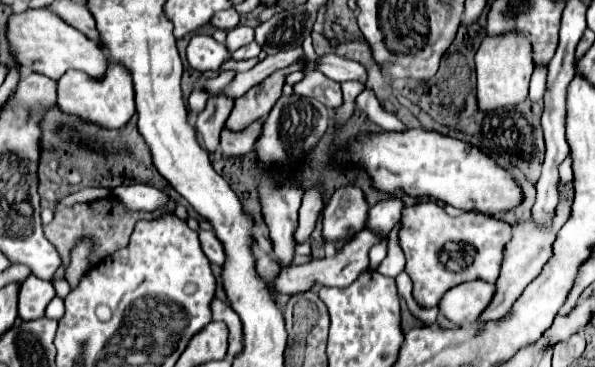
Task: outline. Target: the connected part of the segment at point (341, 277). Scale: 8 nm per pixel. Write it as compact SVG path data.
M369 230L359 232L351 242L347 242L345 246L341 246L331 258L323 258L323 260L311 260L307 264L301 266L291 266L281 270L279 278L277 278L277 290L283 294L299 294L299 292L309 292L313 288L323 288L323 286L337 286L337 288L347 288L349 284L353 284L365 270L369 270L369 248L373 246L373 242L377 242L377 236Z

